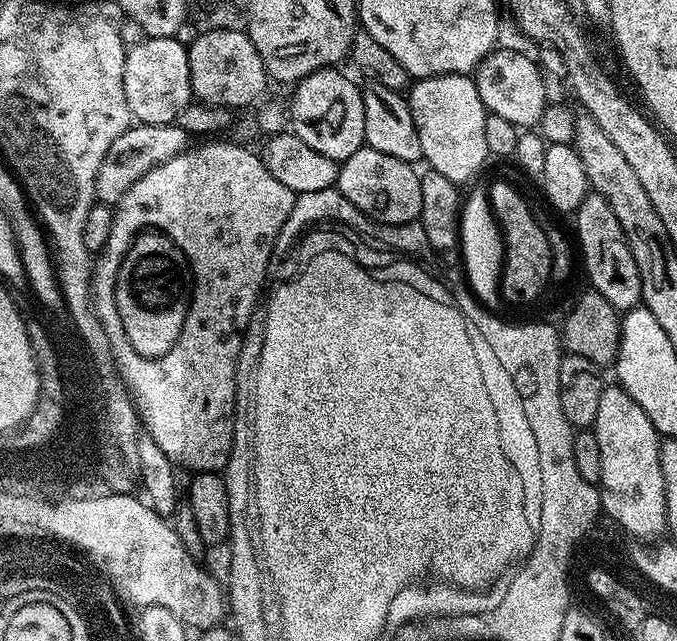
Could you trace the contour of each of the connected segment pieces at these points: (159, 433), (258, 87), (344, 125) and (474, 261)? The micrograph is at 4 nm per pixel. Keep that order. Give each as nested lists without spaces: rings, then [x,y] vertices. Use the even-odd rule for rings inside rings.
[[[212,138],[207,142],[197,143],[200,144],[197,148],[196,145],[189,146],[182,154],[178,154],[174,158],[154,166],[146,174],[142,174],[130,186],[130,190],[126,190],[126,194],[121,198],[120,203],[115,205],[112,213],[110,234],[106,238],[104,249],[95,257],[92,274],[92,304],[98,306],[98,311],[101,312],[104,322],[107,324],[108,337],[112,343],[112,360],[114,365],[116,364],[117,370],[120,371],[118,373],[119,379],[124,380],[125,386],[128,387],[132,401],[135,404],[136,411],[139,412],[139,420],[143,431],[150,438],[154,438],[154,442],[158,442],[162,454],[166,454],[166,458],[170,458],[173,465],[179,466],[181,469],[183,469],[182,467],[189,468],[189,473],[192,474],[198,472],[223,473],[228,466],[228,459],[232,457],[232,446],[238,439],[238,433],[236,433],[236,419],[238,419],[236,411],[236,367],[238,366],[238,354],[242,346],[242,338],[244,337],[244,331],[248,328],[250,318],[257,311],[256,303],[260,300],[260,291],[263,290],[264,279],[268,276],[268,263],[273,263],[274,260],[272,251],[276,245],[276,239],[286,222],[286,218],[290,218],[290,210],[294,210],[294,202],[297,198],[297,193],[291,192],[286,186],[282,186],[282,182],[278,182],[278,178],[274,178],[274,174],[270,174],[270,170],[266,170],[266,166],[260,161],[259,155],[255,151],[251,152],[250,149],[243,148],[240,144],[227,144],[226,141],[220,139],[224,138]],[[145,230],[155,230],[159,233],[164,233],[180,248],[180,252],[190,265],[192,283],[188,312],[185,314],[185,322],[181,333],[178,334],[177,341],[174,342],[173,348],[168,353],[162,354],[161,357],[155,357],[152,360],[148,357],[140,357],[132,348],[126,334],[123,332],[122,320],[118,314],[118,306],[115,304],[115,284],[116,275],[119,274],[119,266],[124,256],[130,250],[132,241],[136,239],[139,233]]]
[[[209,27],[201,31],[200,36],[187,45],[187,49],[190,86],[193,97],[199,103],[212,108],[237,110],[247,104],[255,105],[261,99],[259,96],[263,94],[264,87],[270,84],[268,71],[264,69],[258,50],[254,50],[254,42],[250,42],[247,31]]]
[[[339,67],[319,68],[305,80],[299,81],[291,89],[292,112],[290,108],[290,130],[306,146],[326,154],[326,158],[343,162],[354,154],[354,150],[365,147],[366,114],[364,94],[361,85],[355,84],[348,76],[340,73]]]
[[[476,187],[461,205],[460,218],[460,260],[464,262],[463,273],[473,296],[489,310],[502,302],[500,294],[500,273],[503,271],[503,237],[499,224],[488,200],[488,191]]]

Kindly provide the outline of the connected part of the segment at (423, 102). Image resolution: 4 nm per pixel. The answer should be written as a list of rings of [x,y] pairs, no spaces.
[[[468,74],[425,76],[417,79],[407,89],[406,99],[410,114],[414,118],[414,126],[418,130],[418,142],[422,142],[423,163],[428,163],[427,167],[431,171],[442,174],[445,178],[450,178],[450,182],[454,182],[457,186],[464,186],[471,176],[478,175],[484,160],[489,159],[486,146],[486,118],[489,113],[478,94],[475,79]]]

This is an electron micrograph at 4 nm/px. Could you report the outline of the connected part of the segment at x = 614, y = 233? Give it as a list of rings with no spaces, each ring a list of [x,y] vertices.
[[[589,194],[576,209],[574,219],[580,252],[584,255],[584,268],[592,283],[589,285],[618,310],[637,307],[641,303],[638,266],[634,262],[634,254],[630,254],[630,246],[622,234],[622,226],[618,226],[618,218],[614,216],[610,202],[606,202],[604,196]]]

